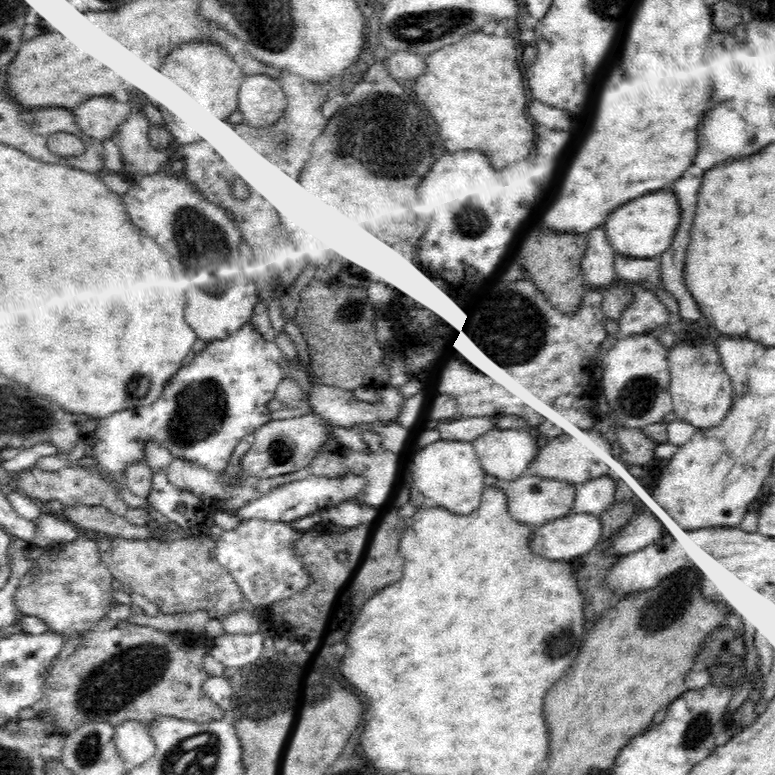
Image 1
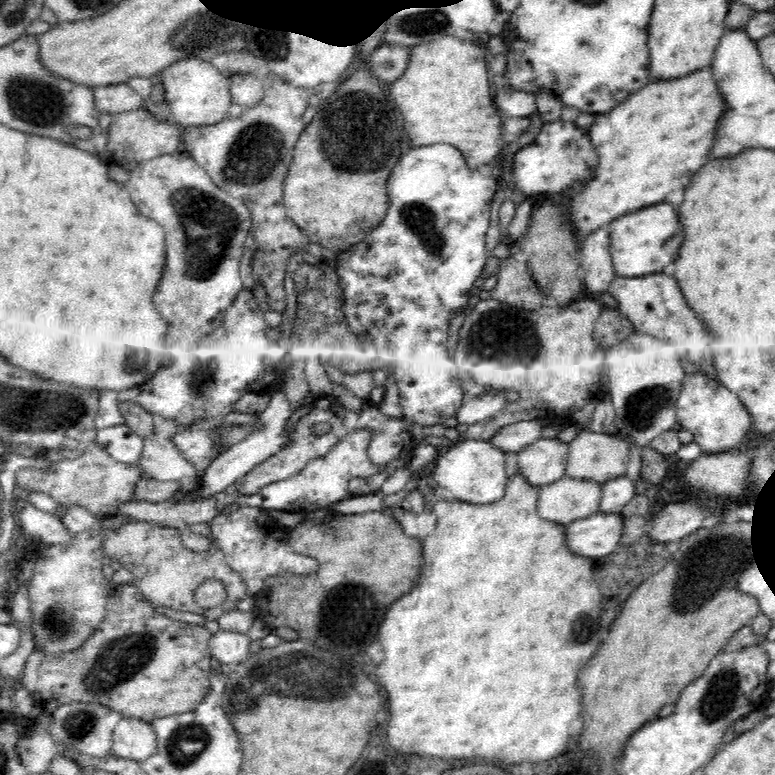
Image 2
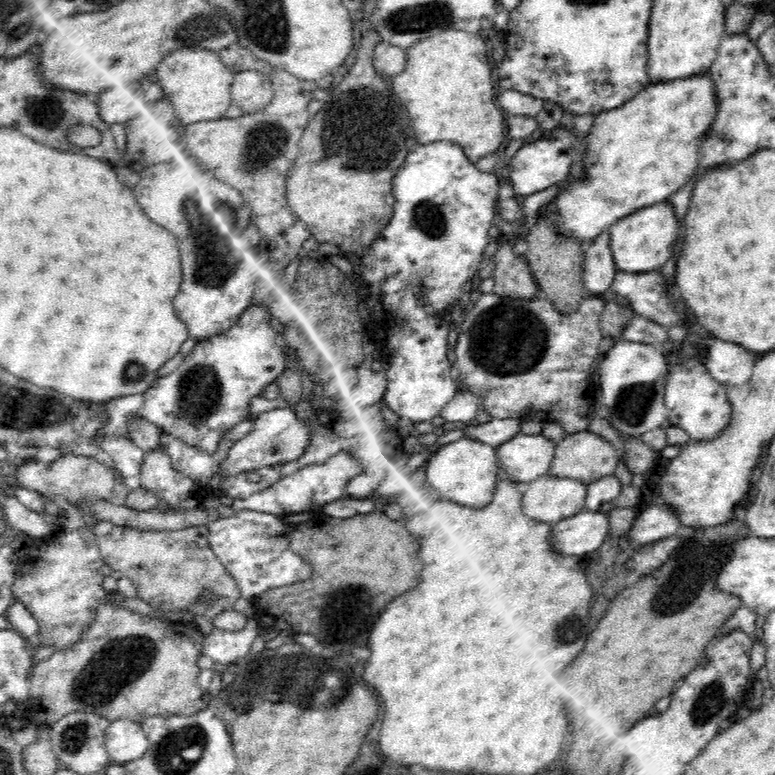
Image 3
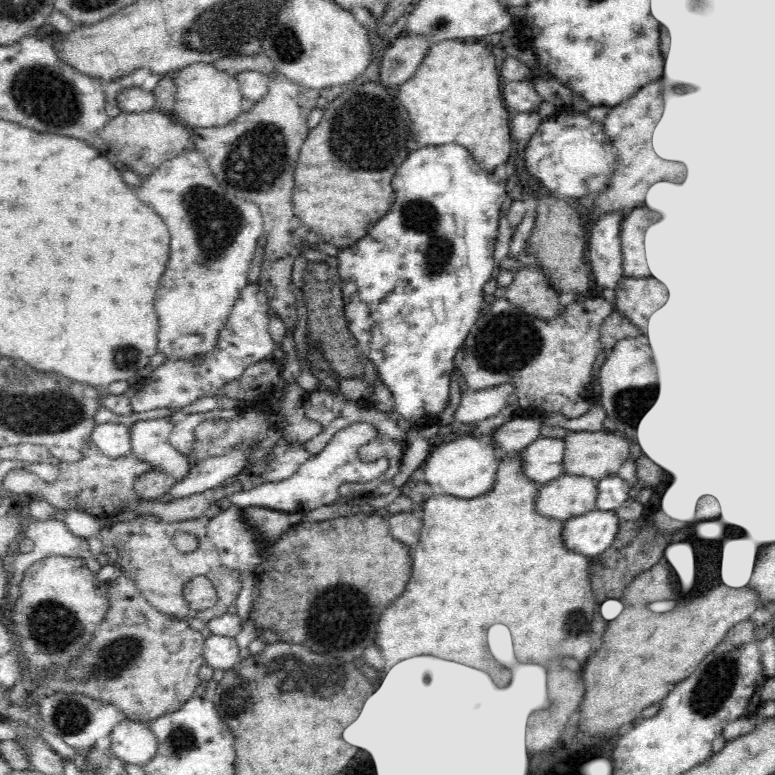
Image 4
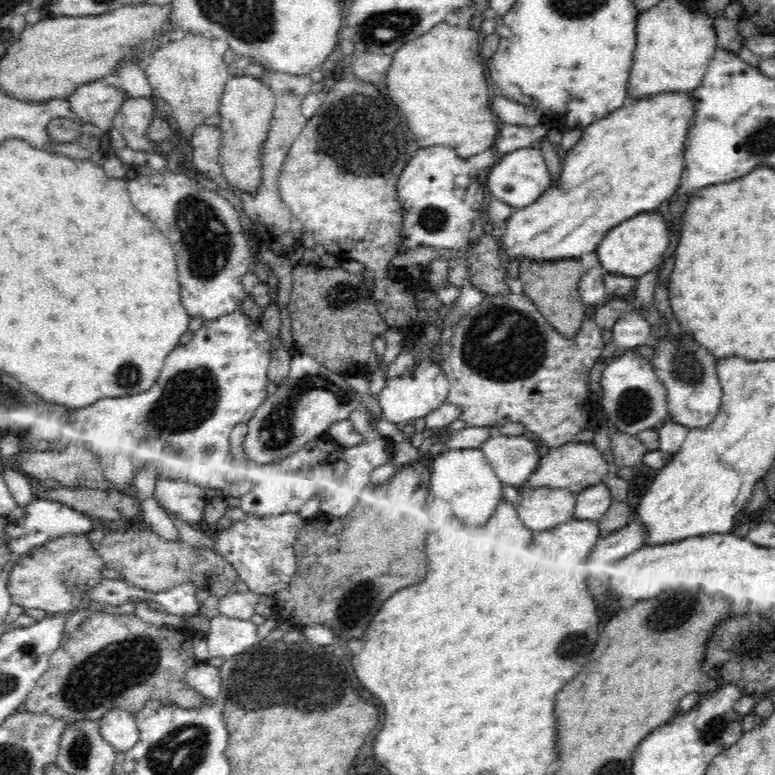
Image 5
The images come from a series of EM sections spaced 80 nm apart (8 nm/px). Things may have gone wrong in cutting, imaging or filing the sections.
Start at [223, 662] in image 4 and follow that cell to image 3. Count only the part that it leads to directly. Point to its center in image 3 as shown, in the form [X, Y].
[225, 648]

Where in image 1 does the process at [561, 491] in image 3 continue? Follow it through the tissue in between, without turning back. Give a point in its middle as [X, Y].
[533, 500]

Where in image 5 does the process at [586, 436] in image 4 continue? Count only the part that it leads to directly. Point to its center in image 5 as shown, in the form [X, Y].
[574, 466]

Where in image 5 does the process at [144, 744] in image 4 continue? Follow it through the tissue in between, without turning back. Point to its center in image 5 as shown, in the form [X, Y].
[119, 728]

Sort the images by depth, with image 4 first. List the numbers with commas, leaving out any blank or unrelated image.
4, 2, 3, 1, 5

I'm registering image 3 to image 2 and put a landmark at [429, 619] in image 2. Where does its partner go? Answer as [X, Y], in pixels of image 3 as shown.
[425, 623]

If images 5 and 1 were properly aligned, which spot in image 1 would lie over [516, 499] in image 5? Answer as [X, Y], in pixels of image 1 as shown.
[505, 494]

